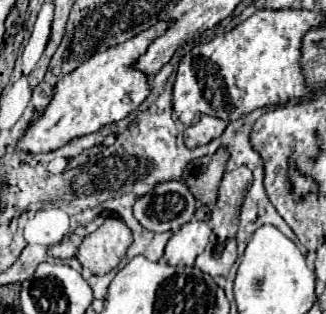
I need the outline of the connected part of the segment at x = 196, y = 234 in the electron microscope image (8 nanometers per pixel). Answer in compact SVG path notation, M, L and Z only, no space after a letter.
M191 219L189 223L185 223L169 239L169 243L165 247L167 263L179 265L179 267L191 267L195 263L197 255L201 255L201 251L205 251L209 235L211 235L209 223L199 221L199 219Z

